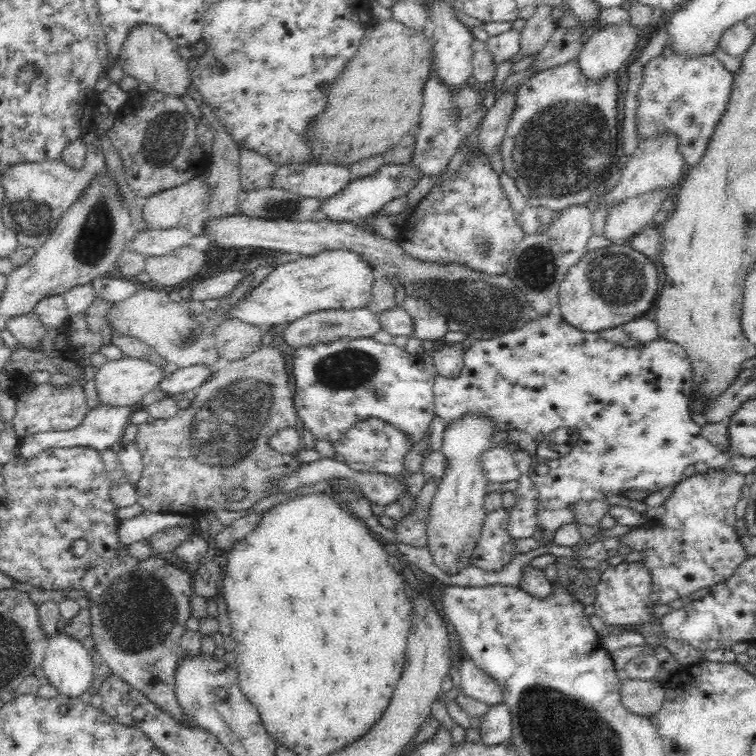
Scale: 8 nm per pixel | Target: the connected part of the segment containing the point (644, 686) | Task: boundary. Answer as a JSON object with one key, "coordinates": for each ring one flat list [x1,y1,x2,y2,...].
{"coordinates":[[628,677,622,681,621,703,626,710,640,716,652,716,662,706,665,690,654,680,638,680]]}

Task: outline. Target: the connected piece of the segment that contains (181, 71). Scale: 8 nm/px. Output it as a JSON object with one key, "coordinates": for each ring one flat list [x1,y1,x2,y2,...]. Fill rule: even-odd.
{"coordinates":[[142,23,134,25,123,40,121,51,115,57,125,76,133,76,143,88,152,88,164,95,180,97,187,93,191,83,191,68,180,54,179,46,162,29]]}

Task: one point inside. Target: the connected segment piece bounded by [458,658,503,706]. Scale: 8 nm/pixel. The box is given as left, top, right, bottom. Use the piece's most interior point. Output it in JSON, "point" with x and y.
{"point":[475,683]}

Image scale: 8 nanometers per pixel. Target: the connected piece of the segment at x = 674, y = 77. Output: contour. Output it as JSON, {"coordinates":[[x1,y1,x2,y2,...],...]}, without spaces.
{"coordinates":[[667,43,659,56,643,66,641,76,636,112,639,138,650,139,663,133,672,133,680,141,678,149,687,167,698,164,728,108,733,72,726,69,714,54,682,57]]}

